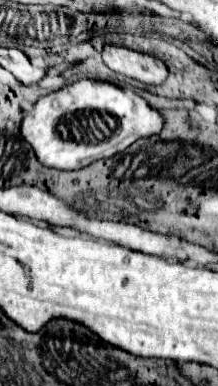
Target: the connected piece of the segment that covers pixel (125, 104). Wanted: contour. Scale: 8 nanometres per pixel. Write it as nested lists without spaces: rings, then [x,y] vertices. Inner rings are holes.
[[[81,79],[69,87],[41,97],[21,123],[23,139],[33,147],[45,167],[77,171],[95,161],[125,151],[133,141],[159,135],[165,125],[161,111],[151,107],[131,89],[111,83]]]

